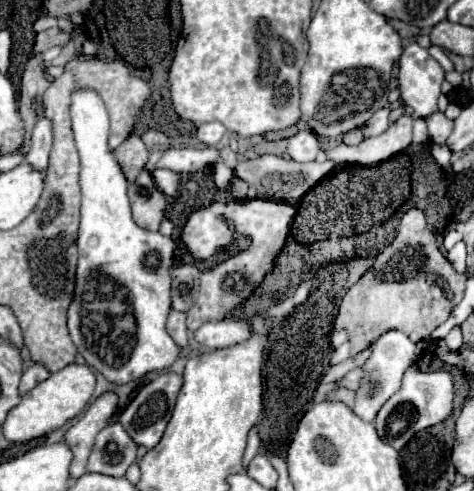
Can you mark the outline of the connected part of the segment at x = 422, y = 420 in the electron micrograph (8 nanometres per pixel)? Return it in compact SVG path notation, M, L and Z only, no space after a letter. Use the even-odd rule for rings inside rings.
M410 366L404 374L402 388L380 408L374 426L382 442L402 450L406 442L420 430L442 422L450 416L454 402L454 384L448 372L418 372L416 366Z

